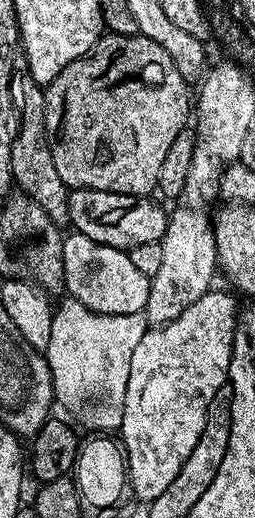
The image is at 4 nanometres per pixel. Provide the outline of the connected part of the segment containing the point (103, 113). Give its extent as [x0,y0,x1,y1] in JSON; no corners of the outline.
[45,33,192,196]

